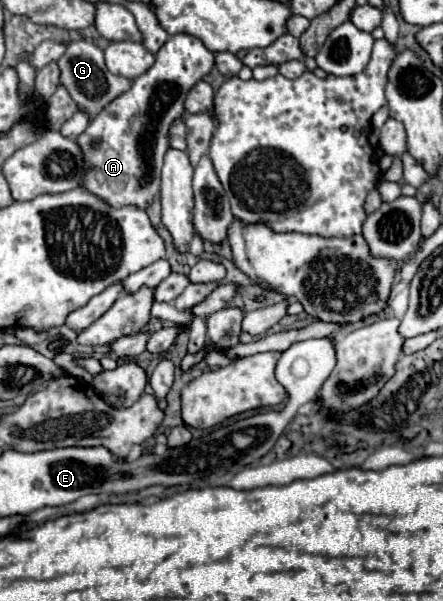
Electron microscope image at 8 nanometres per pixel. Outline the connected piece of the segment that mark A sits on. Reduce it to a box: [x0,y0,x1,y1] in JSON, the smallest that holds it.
[76,36,214,208]

